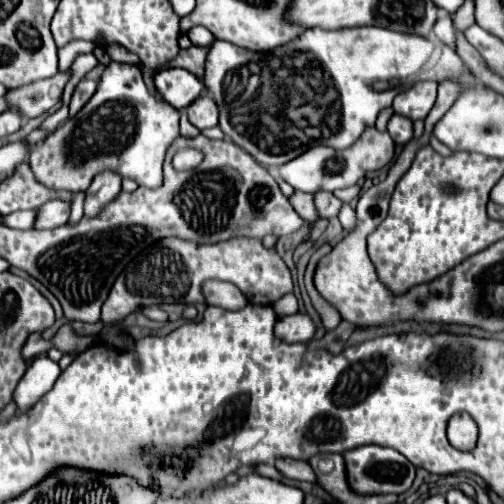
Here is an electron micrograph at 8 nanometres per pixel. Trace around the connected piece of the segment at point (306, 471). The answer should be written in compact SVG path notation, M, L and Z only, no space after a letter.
M280 458L280 460L276 460L276 468L286 478L306 480L306 482L312 482L312 484L318 482L318 478L316 478L316 474L314 474L314 470L308 462L300 462L300 460L292 460L292 458Z

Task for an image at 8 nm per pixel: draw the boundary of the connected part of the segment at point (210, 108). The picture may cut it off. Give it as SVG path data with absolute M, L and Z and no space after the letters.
M206 96L198 98L196 102L192 102L188 106L188 118L198 130L206 130L206 128L218 126L216 102L212 98L206 98Z

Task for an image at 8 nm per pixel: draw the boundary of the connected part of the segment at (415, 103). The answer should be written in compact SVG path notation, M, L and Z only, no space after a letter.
M418 82L410 90L400 92L394 100L394 112L410 118L410 120L424 120L434 106L436 100L436 86L432 82Z

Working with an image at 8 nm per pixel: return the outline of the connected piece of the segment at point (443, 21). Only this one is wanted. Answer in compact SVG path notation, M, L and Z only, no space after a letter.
M438 10L438 20L434 24L434 36L442 40L448 46L454 46L454 26L452 26L452 16L446 10Z

